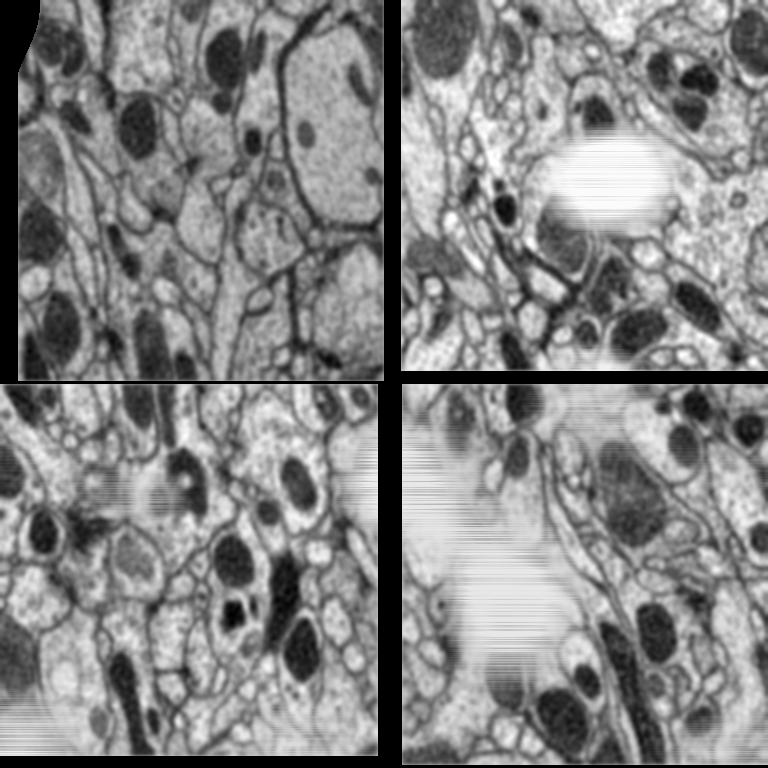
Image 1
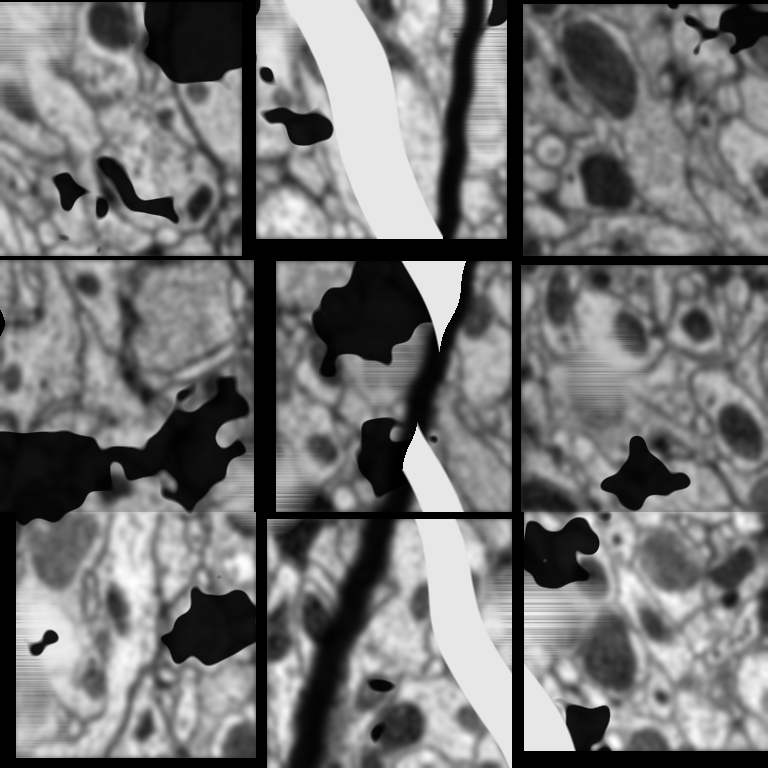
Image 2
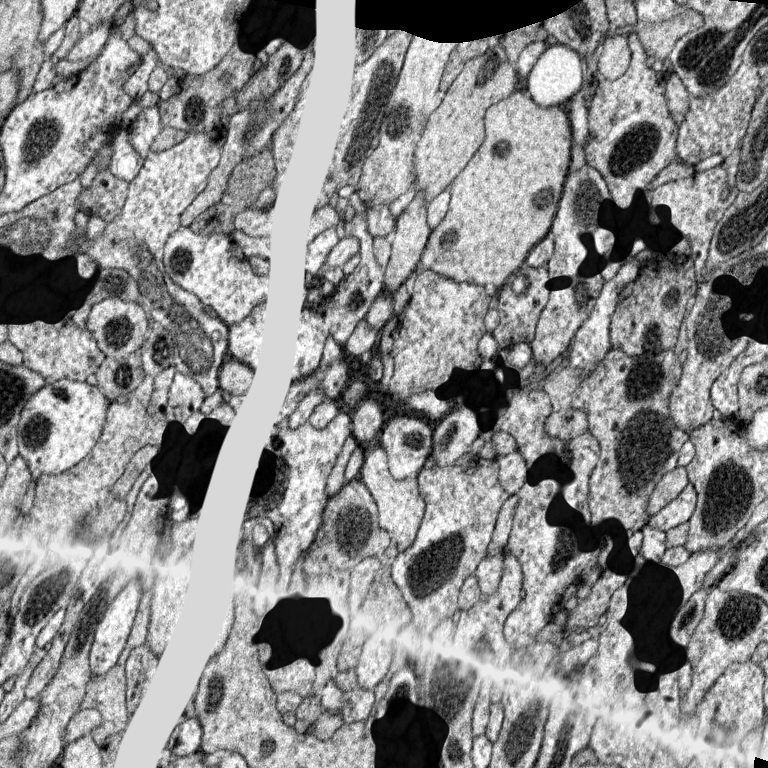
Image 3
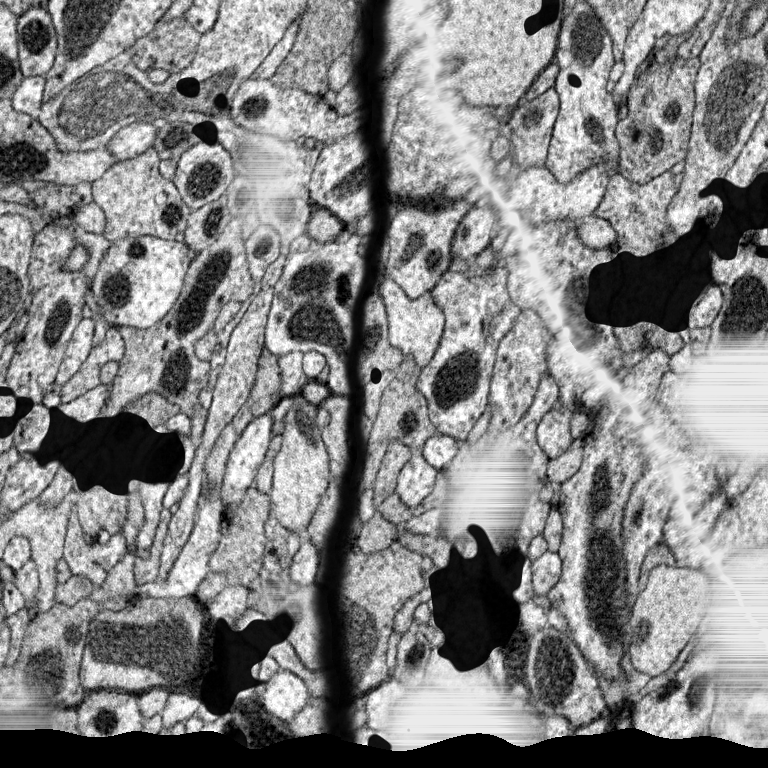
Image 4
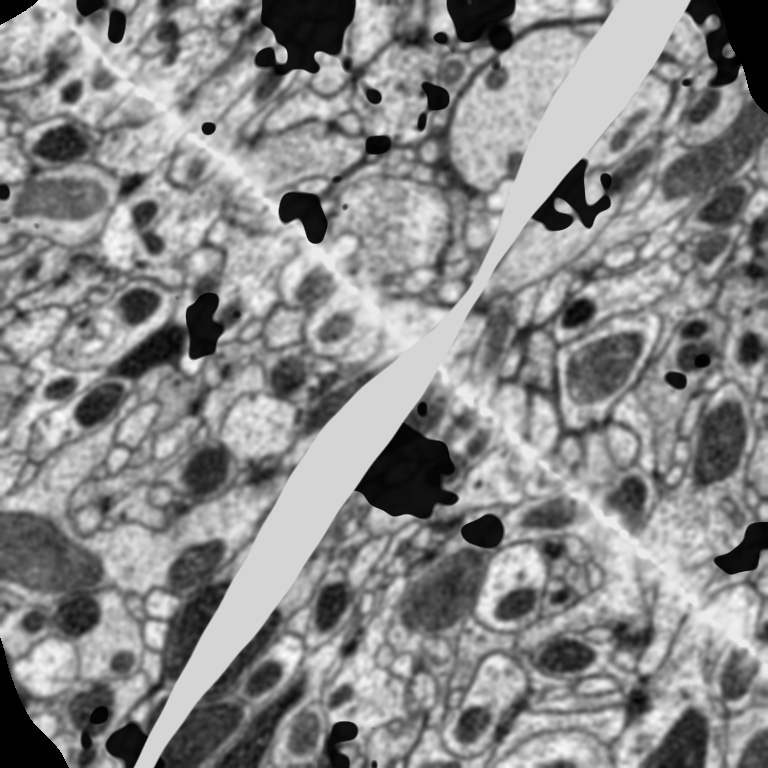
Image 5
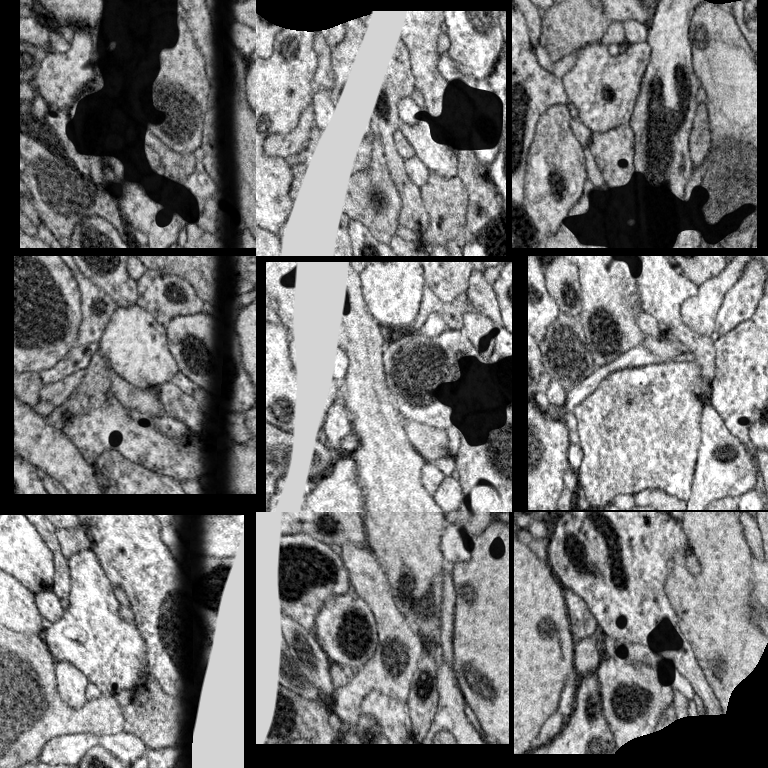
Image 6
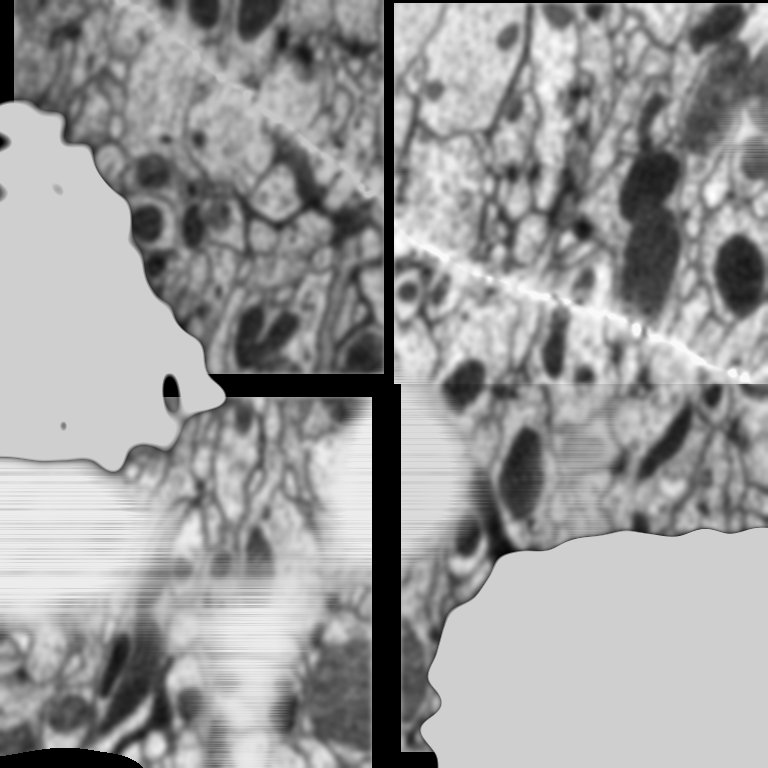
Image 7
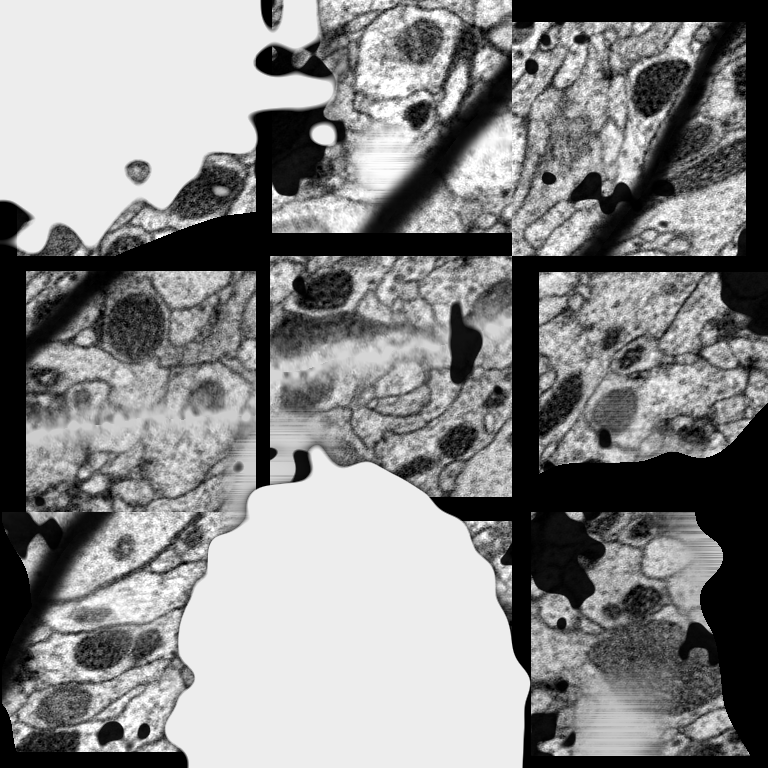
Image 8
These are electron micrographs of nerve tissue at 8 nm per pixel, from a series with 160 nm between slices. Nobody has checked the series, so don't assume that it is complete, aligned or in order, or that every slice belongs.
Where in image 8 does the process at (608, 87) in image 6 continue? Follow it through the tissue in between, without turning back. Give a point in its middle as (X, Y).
(401, 378)

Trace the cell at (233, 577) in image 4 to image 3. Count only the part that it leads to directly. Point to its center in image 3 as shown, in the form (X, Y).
(107, 694)

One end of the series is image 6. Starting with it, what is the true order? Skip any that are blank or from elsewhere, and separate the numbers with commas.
6, 2, 5, 1, 8, 7, 3, 4

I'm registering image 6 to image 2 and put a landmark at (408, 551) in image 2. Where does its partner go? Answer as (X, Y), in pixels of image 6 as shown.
(271, 175)

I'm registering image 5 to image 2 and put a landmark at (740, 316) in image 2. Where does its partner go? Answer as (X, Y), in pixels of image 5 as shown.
(587, 684)

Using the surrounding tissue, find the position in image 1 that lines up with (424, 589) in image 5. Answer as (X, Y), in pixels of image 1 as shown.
(613, 507)

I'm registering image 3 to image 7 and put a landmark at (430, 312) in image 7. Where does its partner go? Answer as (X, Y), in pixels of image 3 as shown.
(427, 474)

